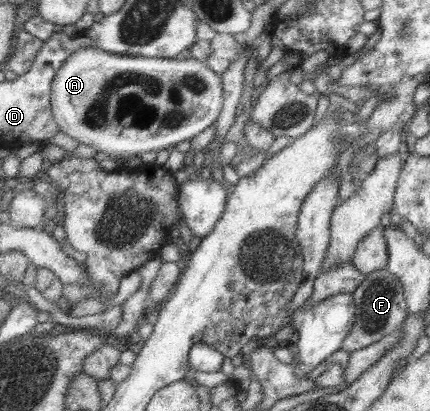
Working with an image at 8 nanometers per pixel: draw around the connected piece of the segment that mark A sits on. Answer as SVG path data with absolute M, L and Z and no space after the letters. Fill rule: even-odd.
M86 46L71 55L52 78L51 114L61 133L78 143L91 146L98 151L99 157L111 155L125 160L140 157L146 152L164 150L178 142L190 141L215 123L222 108L220 75L212 72L205 62L194 58L162 59L116 55Z

